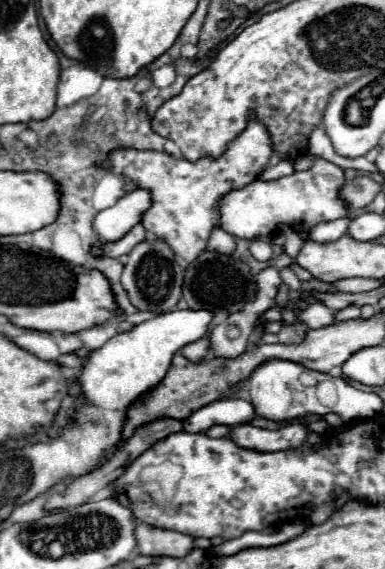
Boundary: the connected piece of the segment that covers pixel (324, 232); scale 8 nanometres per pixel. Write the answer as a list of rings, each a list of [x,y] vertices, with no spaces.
[[[342,217],[342,219],[334,219],[334,221],[322,221],[314,227],[310,227],[308,235],[310,239],[316,239],[320,243],[330,243],[330,241],[336,241],[340,239],[340,235],[344,235],[348,231],[348,225],[350,225],[352,217]]]

